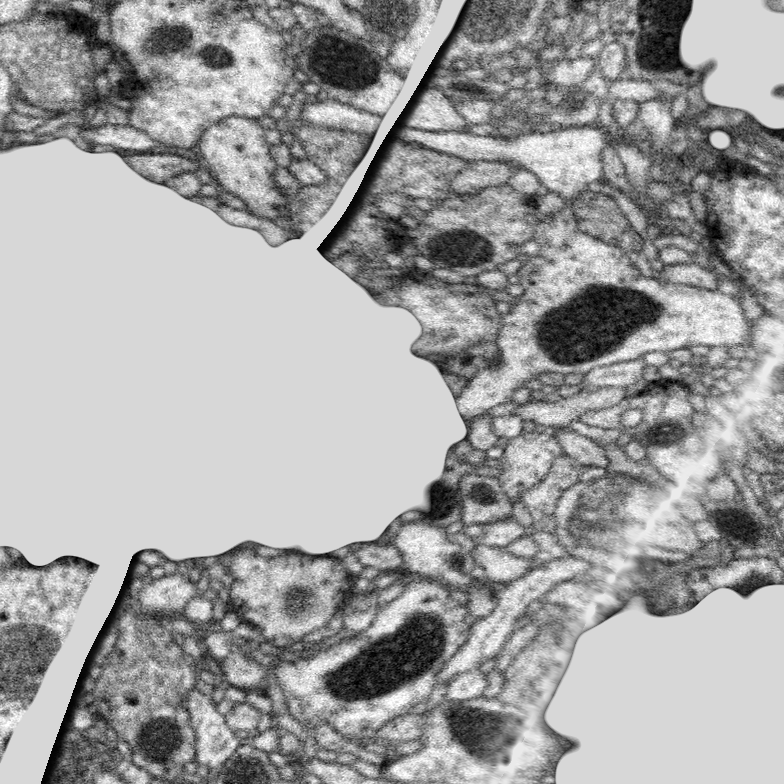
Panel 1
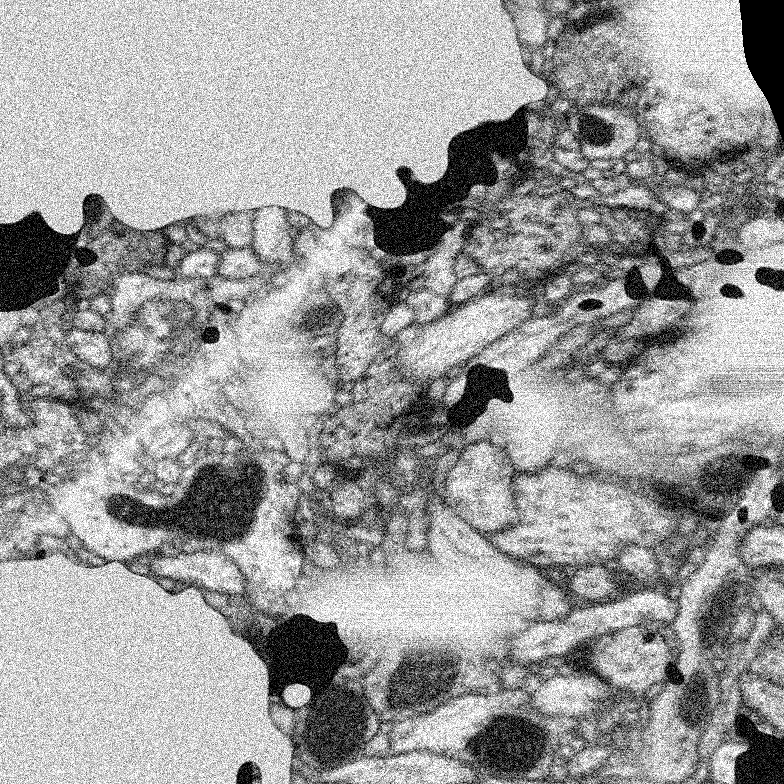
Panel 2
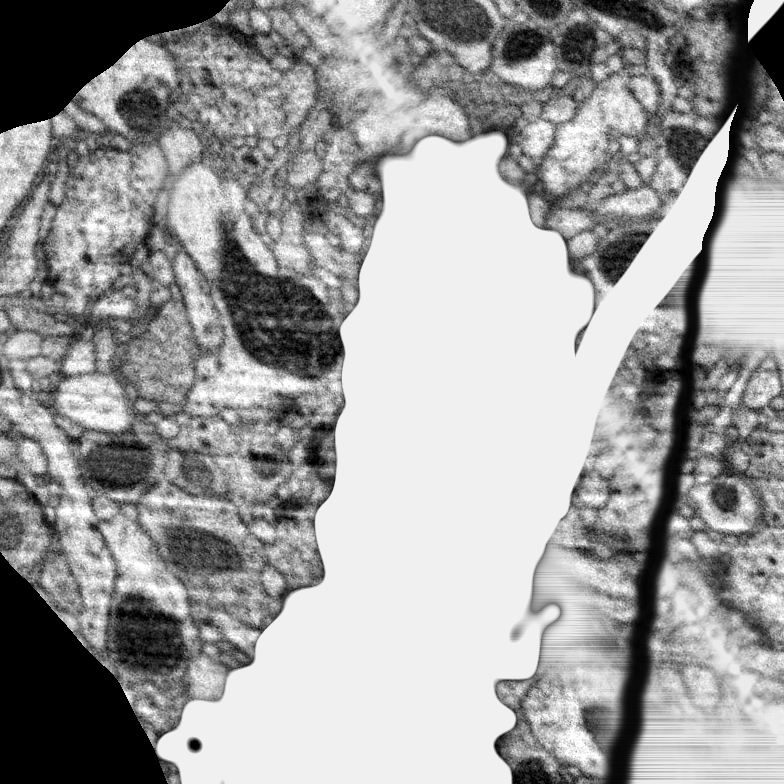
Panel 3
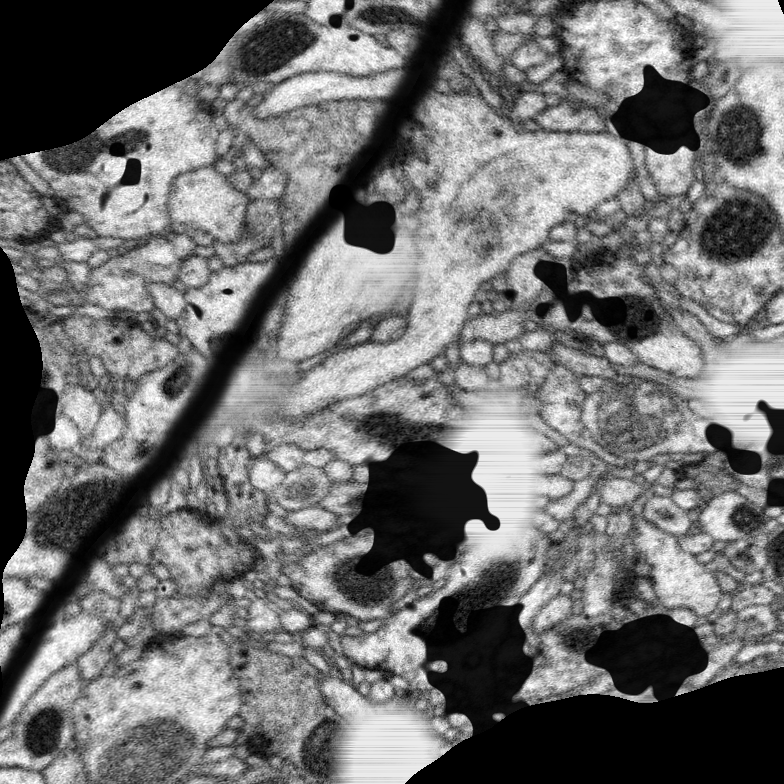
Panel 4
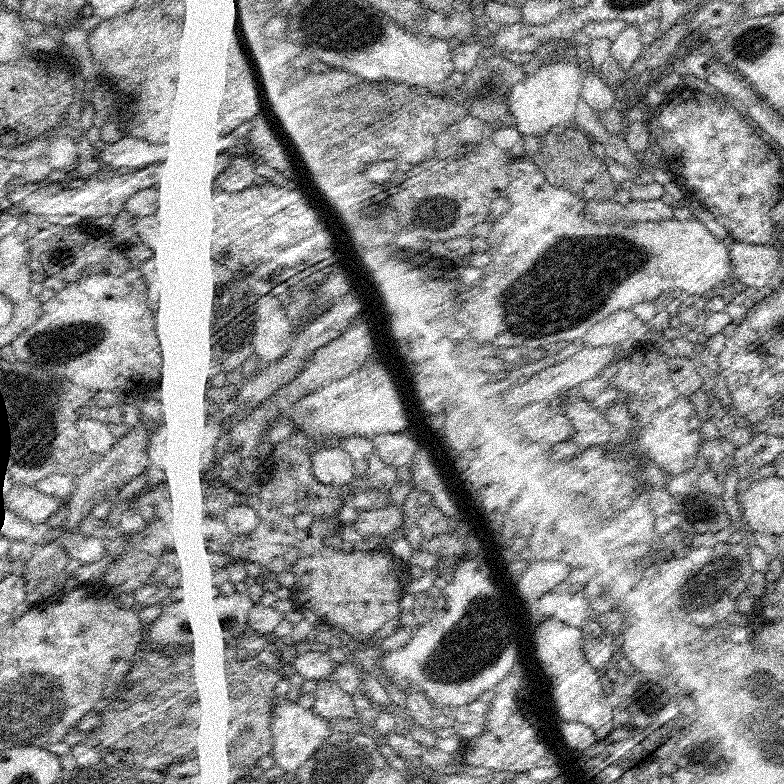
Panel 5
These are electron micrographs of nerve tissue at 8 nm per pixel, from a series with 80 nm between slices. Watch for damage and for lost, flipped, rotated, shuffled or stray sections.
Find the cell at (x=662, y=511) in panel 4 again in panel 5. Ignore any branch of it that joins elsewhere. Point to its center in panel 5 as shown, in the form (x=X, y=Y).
(x=598, y=645)

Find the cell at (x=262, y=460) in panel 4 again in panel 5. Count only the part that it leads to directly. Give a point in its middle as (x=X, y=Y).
(x=333, y=467)

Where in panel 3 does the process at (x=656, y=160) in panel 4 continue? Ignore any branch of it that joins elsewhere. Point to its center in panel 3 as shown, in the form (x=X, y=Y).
(x=180, y=145)

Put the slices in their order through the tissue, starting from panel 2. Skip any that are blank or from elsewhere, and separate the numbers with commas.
2, 3, 5, 1, 4

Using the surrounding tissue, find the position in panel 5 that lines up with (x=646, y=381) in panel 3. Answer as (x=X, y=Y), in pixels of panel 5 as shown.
(x=401, y=565)

